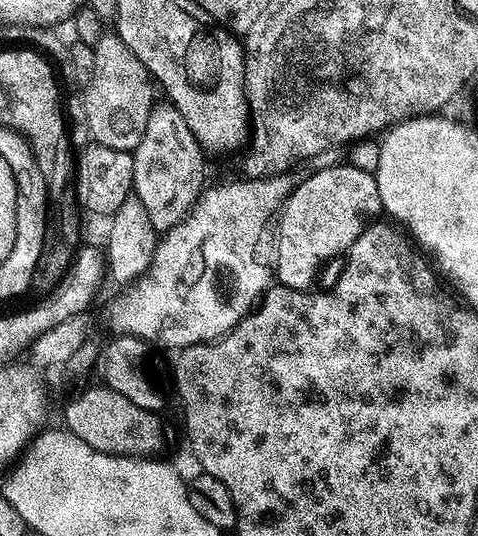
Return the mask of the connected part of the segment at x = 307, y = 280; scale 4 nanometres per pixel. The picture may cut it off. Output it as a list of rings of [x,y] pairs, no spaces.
[[[350,165],[323,167],[312,175],[308,174],[283,202],[277,215],[279,248],[275,251],[274,278],[276,275],[282,286],[291,287],[294,291],[308,290],[314,284],[311,282],[319,266],[326,259],[338,260],[353,245],[353,241],[357,241],[365,224],[382,211],[374,175]]]

